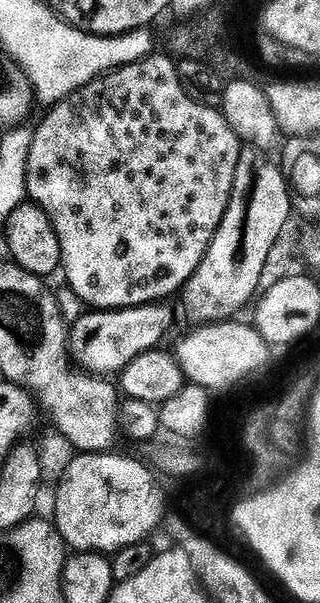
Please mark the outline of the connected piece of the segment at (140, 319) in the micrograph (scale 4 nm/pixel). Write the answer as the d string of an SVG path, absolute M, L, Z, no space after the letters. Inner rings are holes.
M163 302L88 313L72 323L69 348L74 361L84 371L97 376L103 376L105 372L120 373L135 357L156 349L173 322L173 312Z

